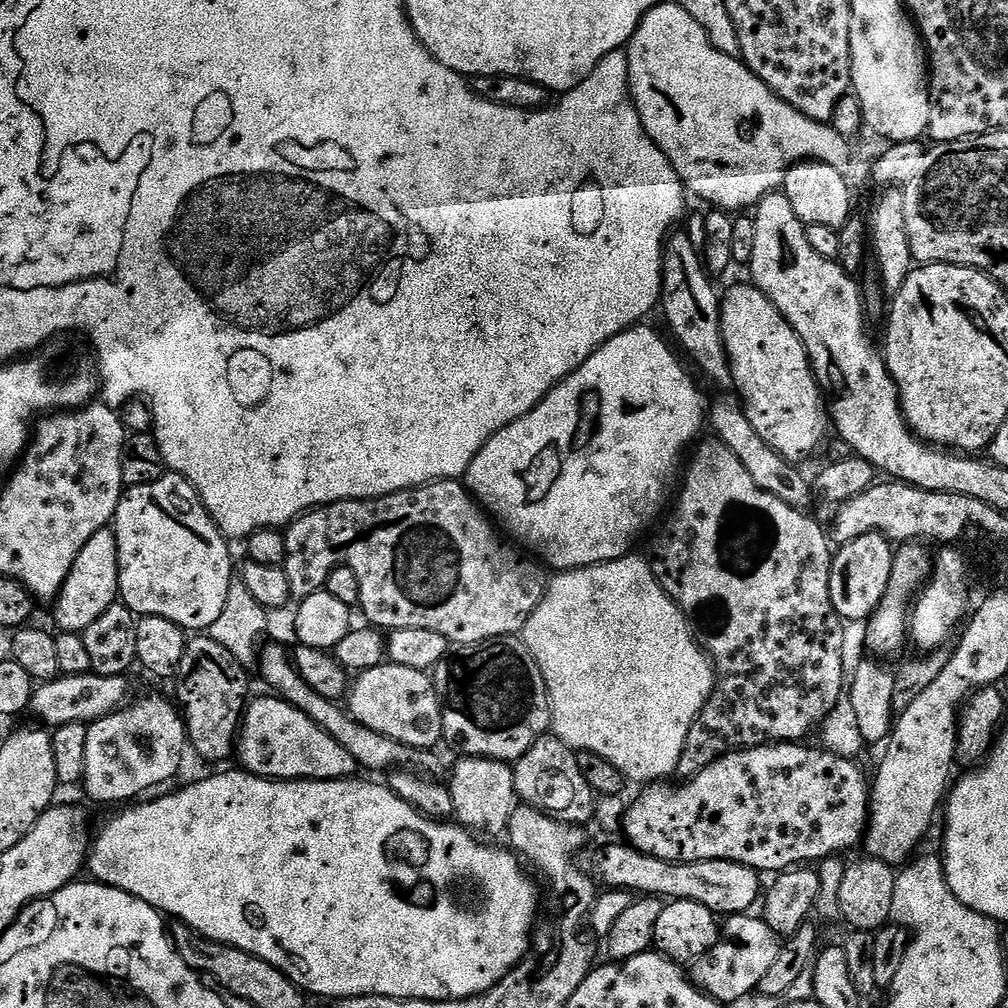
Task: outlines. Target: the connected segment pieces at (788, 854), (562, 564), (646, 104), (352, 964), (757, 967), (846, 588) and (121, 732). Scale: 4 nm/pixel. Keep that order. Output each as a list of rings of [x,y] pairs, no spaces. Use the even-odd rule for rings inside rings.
[[[803,743],[791,744],[759,744],[756,748],[739,748],[736,752],[728,752],[722,758],[710,762],[697,776],[685,779],[684,784],[668,784],[672,782],[652,782],[636,801],[627,805],[624,813],[622,836],[631,847],[636,848],[646,856],[653,856],[675,864],[689,864],[703,860],[725,860],[738,862],[742,866],[750,866],[761,874],[779,874],[793,866],[808,866],[813,862],[825,860],[828,857],[839,857],[847,848],[852,848],[864,839],[864,829],[868,826],[868,798],[870,795],[870,780],[852,760],[847,760],[842,754],[828,753],[819,747],[804,748]]]
[[[644,327],[627,328],[625,332],[620,332],[606,341],[594,354],[590,354],[590,358],[586,358],[586,362],[582,362],[578,371],[571,372],[558,387],[551,388],[546,398],[538,402],[538,406],[534,406],[534,410],[510,422],[510,426],[498,430],[498,434],[491,436],[486,446],[478,450],[474,462],[470,462],[468,467],[466,487],[476,503],[501,529],[504,527],[513,536],[511,539],[517,545],[525,544],[533,552],[529,552],[533,557],[539,558],[545,565],[548,563],[550,567],[556,568],[552,570],[588,568],[591,564],[605,564],[607,560],[620,560],[629,555],[633,551],[632,543],[651,526],[652,519],[663,510],[668,487],[671,486],[676,471],[677,476],[681,471],[680,459],[683,458],[684,451],[685,456],[689,451],[688,443],[706,428],[704,396],[700,393],[699,386],[692,381],[691,374],[684,369],[685,361],[683,359],[680,361],[672,353],[673,345],[667,339],[664,341],[654,329]]]
[[[662,2],[658,7],[651,8],[640,20],[640,25],[636,27],[635,34],[633,34],[632,39],[626,45],[626,51],[628,54],[628,65],[630,66],[628,87],[632,90],[632,102],[636,105],[646,134],[664,151],[666,158],[672,163],[673,170],[678,173],[680,181],[684,183],[685,189],[691,195],[693,192],[698,199],[712,204],[708,206],[711,206],[713,209],[723,210],[729,214],[740,214],[745,210],[755,209],[763,196],[768,196],[783,185],[786,174],[795,164],[816,160],[818,163],[826,166],[844,166],[844,163],[852,156],[852,148],[848,145],[851,144],[849,137],[834,131],[831,123],[823,124],[817,120],[811,120],[806,118],[806,114],[794,110],[794,106],[790,106],[785,100],[773,94],[745,66],[743,59],[722,54],[722,50],[714,50],[710,38],[706,38],[706,30],[702,30],[702,26],[698,26],[698,22],[694,22],[694,18],[690,18],[690,14],[686,14],[686,10],[682,10],[682,6],[678,2],[672,2],[672,4]]]
[[[235,770],[236,772],[220,772],[217,776],[208,776],[197,784],[188,784],[169,796],[160,796],[157,800],[145,799],[145,804],[137,803],[135,806],[124,806],[119,809],[117,816],[112,816],[104,824],[100,833],[95,833],[90,844],[88,854],[87,871],[92,871],[91,879],[101,884],[109,884],[111,888],[120,888],[126,894],[134,894],[142,898],[150,906],[159,908],[161,913],[167,914],[173,921],[186,924],[200,933],[207,940],[213,940],[219,944],[229,944],[232,948],[246,950],[274,966],[287,980],[291,980],[297,988],[305,993],[313,992],[316,996],[333,996],[336,1002],[348,1000],[351,996],[385,996],[386,998],[398,998],[399,1000],[470,1000],[486,994],[493,986],[511,970],[515,964],[519,964],[528,954],[530,937],[534,932],[536,920],[536,908],[538,912],[538,900],[536,904],[537,881],[526,871],[525,865],[515,852],[504,848],[491,848],[488,844],[479,844],[477,837],[467,828],[456,822],[437,822],[428,819],[418,812],[414,806],[410,806],[402,798],[398,798],[388,789],[387,783],[371,784],[361,778],[349,778],[347,780],[298,780],[285,782],[283,780],[266,780],[262,776],[253,776],[250,772]]]
[[[756,914],[729,916],[722,924],[722,938],[710,951],[692,961],[690,979],[701,992],[713,996],[721,1006],[736,1004],[759,989],[762,978],[774,962],[782,947],[781,937],[766,926],[766,922]]]
[[[880,532],[862,534],[862,538],[854,538],[854,542],[835,549],[830,566],[830,602],[841,620],[867,622],[872,619],[890,586],[893,555],[893,541]]]
[[[144,696],[137,704],[129,703],[119,712],[111,712],[109,716],[103,716],[101,720],[93,720],[88,725],[86,768],[82,789],[84,788],[85,794],[94,803],[120,806],[125,802],[143,797],[148,794],[143,792],[148,792],[151,788],[156,788],[159,784],[175,778],[176,771],[180,768],[180,759],[184,756],[184,748],[186,752],[186,725],[177,705],[171,699],[169,700],[164,696]]]

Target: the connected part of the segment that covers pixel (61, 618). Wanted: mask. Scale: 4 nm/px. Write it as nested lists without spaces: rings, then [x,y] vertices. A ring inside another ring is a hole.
[[[111,527],[100,528],[74,562],[60,595],[54,601],[56,624],[60,632],[79,632],[81,634],[96,621],[112,604],[117,603],[120,594],[120,567],[118,566],[118,542]]]

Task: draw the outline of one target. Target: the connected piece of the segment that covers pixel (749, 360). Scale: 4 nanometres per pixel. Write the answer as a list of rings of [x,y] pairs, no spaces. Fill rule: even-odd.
[[[751,282],[736,284],[728,293],[720,296],[720,325],[734,392],[741,396],[739,399],[750,426],[754,426],[754,430],[758,430],[762,439],[778,454],[793,462],[800,462],[803,456],[810,455],[823,442],[824,424],[826,428],[826,408],[804,343],[786,322],[784,315],[773,306],[770,298],[766,298],[766,294],[762,294]]]

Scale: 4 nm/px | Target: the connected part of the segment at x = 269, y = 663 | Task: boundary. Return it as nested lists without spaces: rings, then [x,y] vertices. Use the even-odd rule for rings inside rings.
[[[266,644],[258,652],[258,669],[260,668],[261,674],[264,675],[265,682],[272,687],[269,689],[273,693],[279,694],[298,710],[302,710],[318,726],[322,726],[322,730],[326,730],[326,734],[330,734],[330,738],[334,738],[334,742],[340,743],[355,758],[357,765],[363,771],[365,768],[368,772],[388,774],[393,770],[412,769],[420,774],[436,774],[434,772],[439,770],[440,760],[435,756],[437,754],[435,751],[411,748],[402,742],[394,742],[394,738],[386,738],[382,734],[362,726],[354,719],[352,713],[341,707],[337,701],[322,698],[322,694],[318,694],[314,690],[310,690],[310,686],[306,686],[302,674],[298,674],[293,657],[282,645]]]

